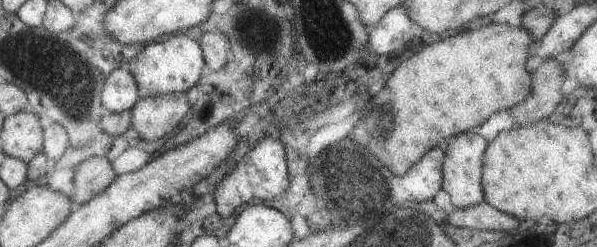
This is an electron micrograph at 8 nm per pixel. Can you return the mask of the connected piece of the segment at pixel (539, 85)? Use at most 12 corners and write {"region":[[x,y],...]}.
{"region":[[554,58],[533,69],[529,94],[509,109],[514,126],[546,119],[563,100]]}

